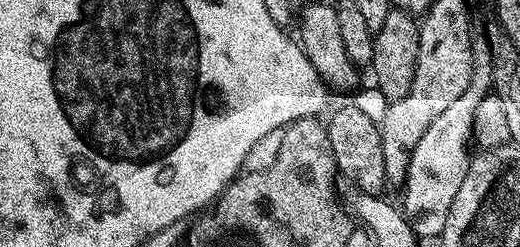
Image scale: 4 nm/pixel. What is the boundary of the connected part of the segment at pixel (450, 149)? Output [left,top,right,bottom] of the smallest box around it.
[401,40,492,231]

